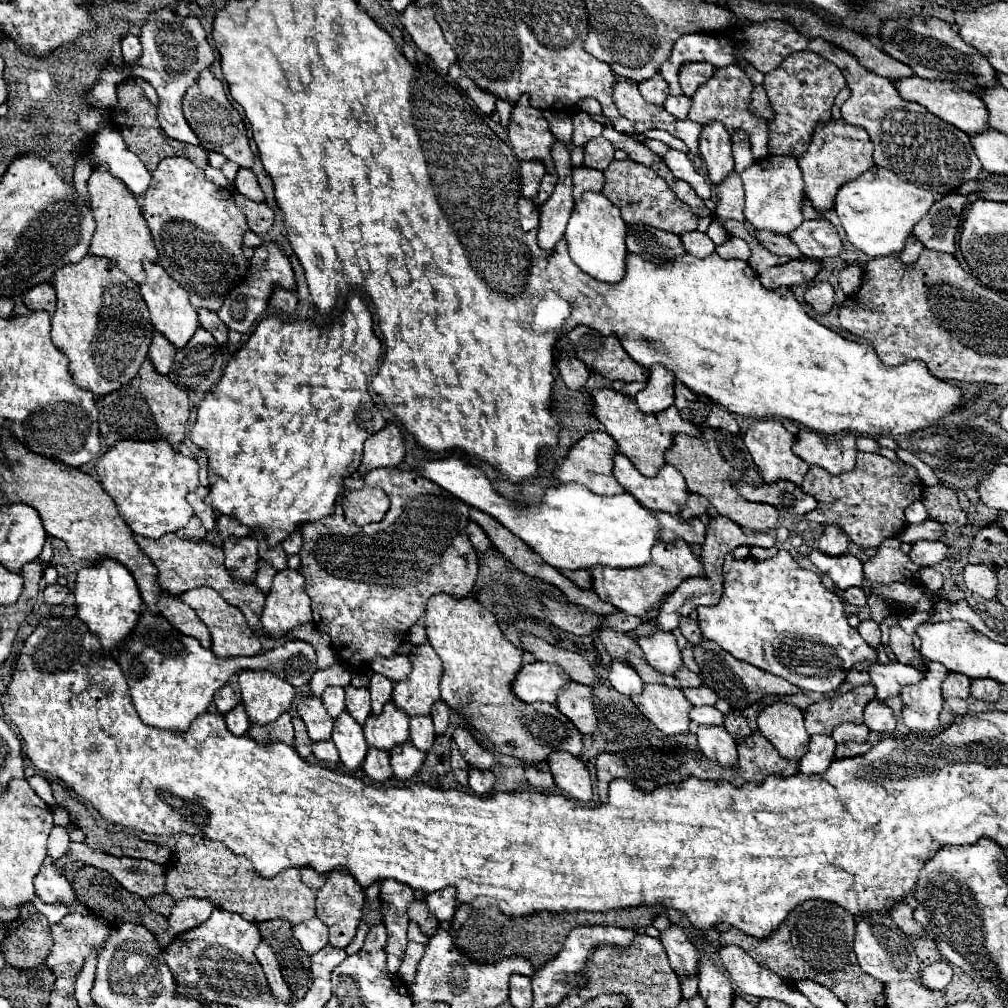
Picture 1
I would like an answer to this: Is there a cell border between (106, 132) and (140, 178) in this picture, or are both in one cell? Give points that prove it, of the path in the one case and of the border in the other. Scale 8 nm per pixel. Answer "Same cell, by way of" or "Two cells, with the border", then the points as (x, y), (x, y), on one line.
Same cell, by way of (111, 158)

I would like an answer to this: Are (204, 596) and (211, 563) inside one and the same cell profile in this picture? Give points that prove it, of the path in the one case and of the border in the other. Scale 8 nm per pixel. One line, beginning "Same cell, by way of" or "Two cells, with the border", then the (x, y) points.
Two cells, with the border (178, 596), (185, 593), (185, 591), (202, 586), (212, 587), (229, 605), (234, 605), (241, 610), (241, 613), (247, 618), (248, 626), (258, 634)

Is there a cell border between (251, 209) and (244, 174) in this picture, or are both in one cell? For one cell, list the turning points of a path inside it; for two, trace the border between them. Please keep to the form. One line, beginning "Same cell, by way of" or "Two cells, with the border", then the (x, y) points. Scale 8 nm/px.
Two cells, with the border (233, 191), (241, 193), (241, 195), (244, 195), (245, 197), (247, 197), (247, 199), (251, 199), (251, 201), (264, 202)

